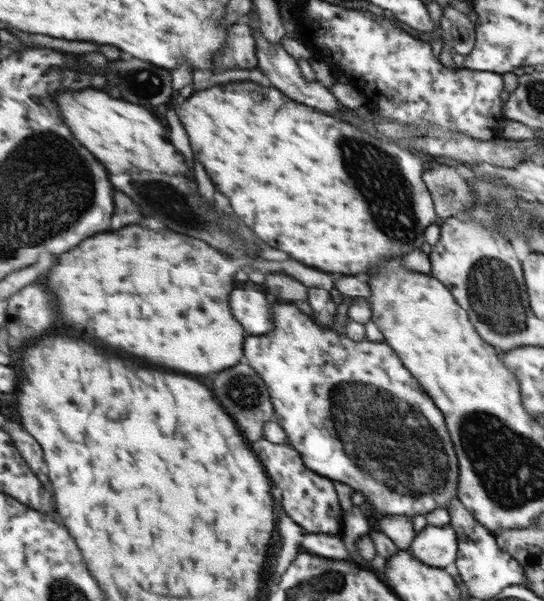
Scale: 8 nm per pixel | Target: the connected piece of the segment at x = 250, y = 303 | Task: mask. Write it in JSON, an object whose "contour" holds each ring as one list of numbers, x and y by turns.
{"contour":[[243,286,239,290,233,291,233,296,230,295,230,306,233,310,234,317,238,319,243,326,247,326,247,332,249,334,255,334,255,336,261,336,261,334,267,334,273,330,273,313,271,313,271,302,273,299,267,296,265,292,257,292,255,290,243,290]]}

